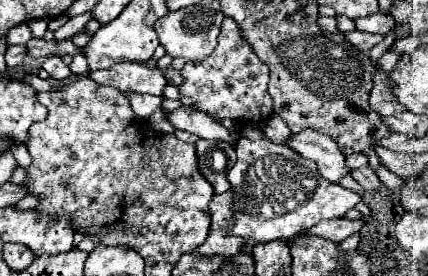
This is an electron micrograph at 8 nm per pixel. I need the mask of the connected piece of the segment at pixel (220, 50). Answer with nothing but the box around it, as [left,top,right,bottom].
[179,17,273,123]

